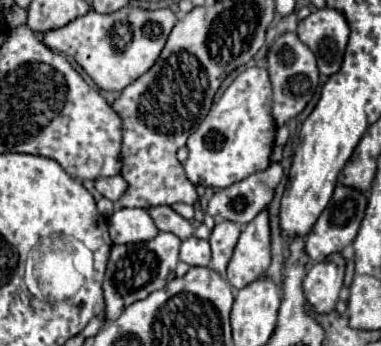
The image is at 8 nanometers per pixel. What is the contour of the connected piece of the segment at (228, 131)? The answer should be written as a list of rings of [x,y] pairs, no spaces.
[[[250,67],[232,81],[232,85],[224,91],[224,95],[212,105],[210,113],[200,123],[200,127],[188,137],[186,147],[188,147],[190,155],[188,155],[188,161],[184,163],[184,171],[194,185],[226,189],[226,187],[246,179],[252,173],[264,171],[270,165],[270,153],[274,147],[274,131],[276,131],[270,97],[272,97],[272,83],[270,83],[266,69],[260,71],[258,67]]]

